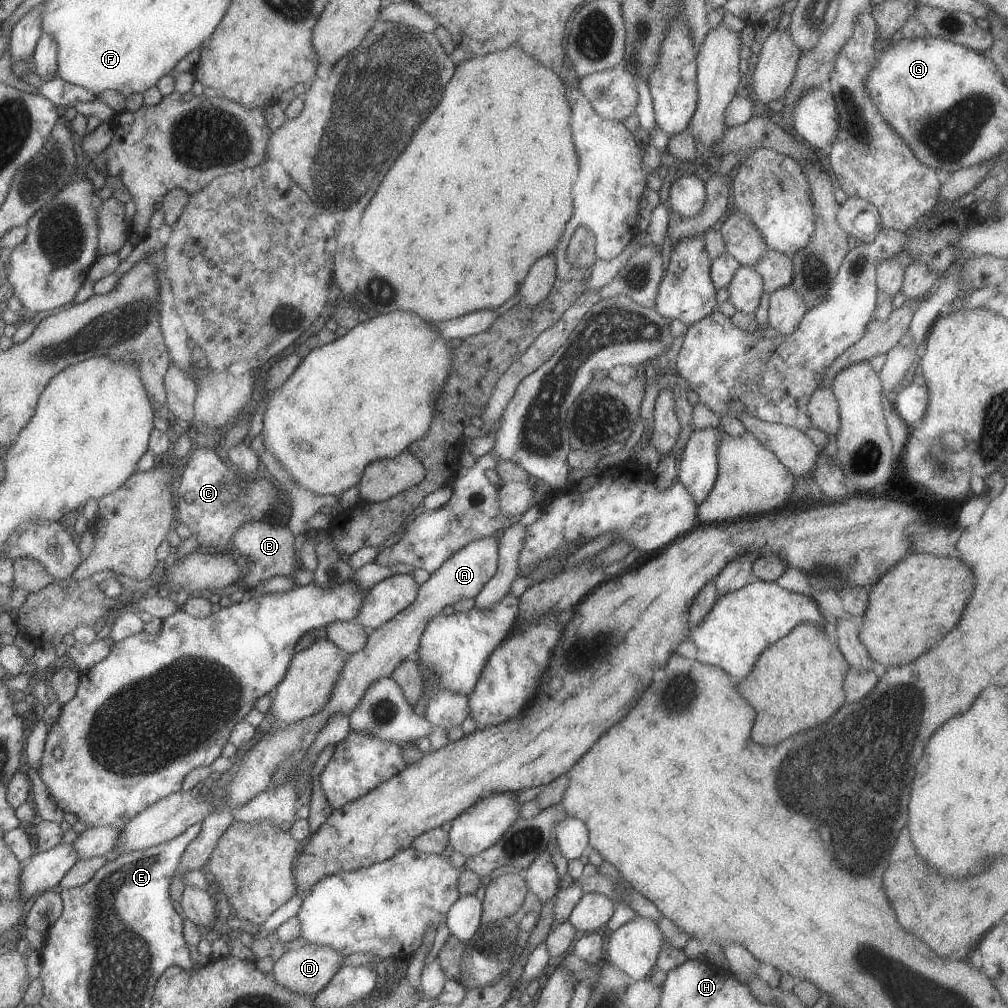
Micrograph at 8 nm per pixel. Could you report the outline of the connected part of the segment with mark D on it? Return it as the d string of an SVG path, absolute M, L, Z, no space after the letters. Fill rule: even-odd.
M310 943L286 951L273 965L273 975L276 982L292 992L314 997L333 979L333 976L342 968L343 955L330 947L323 947Z

